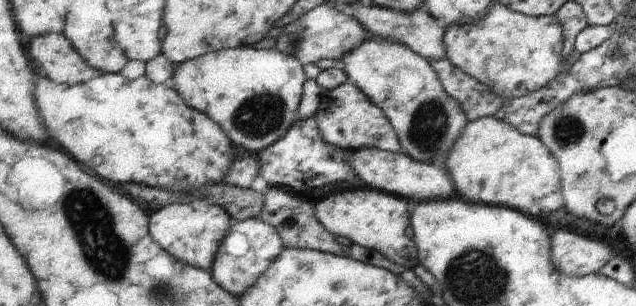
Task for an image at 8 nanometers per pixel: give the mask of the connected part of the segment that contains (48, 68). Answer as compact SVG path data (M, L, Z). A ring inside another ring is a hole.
M63 33L33 36L29 54L47 78L64 85L82 85L101 76L102 72L89 66Z

